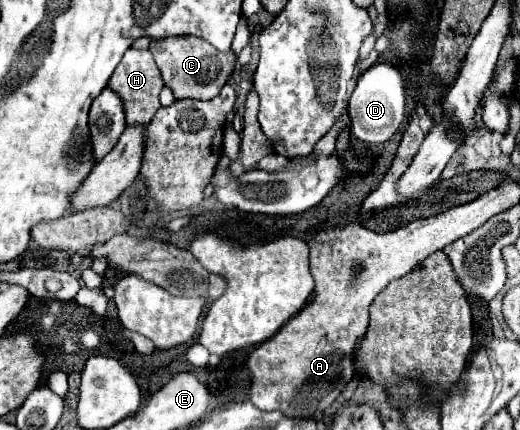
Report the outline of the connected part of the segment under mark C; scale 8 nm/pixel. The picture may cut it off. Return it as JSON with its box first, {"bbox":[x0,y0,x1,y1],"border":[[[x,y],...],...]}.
{"bbox":[150,36,236,100],"border":[[[176,36],[176,38],[152,40],[150,52],[162,72],[164,86],[168,86],[174,92],[176,100],[214,98],[220,92],[220,88],[228,82],[236,64],[234,52],[230,54],[216,52],[216,48],[212,48],[206,40],[200,40],[198,36]]]}

